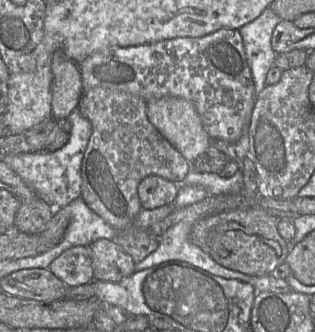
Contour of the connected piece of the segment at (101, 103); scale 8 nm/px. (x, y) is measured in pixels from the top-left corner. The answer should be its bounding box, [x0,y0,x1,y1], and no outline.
[78,87,190,263]

